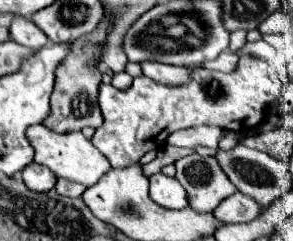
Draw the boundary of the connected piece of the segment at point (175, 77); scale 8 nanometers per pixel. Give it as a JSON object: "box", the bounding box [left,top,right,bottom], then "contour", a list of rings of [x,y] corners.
{"box":[141,62,195,84],"contour":[[[143,62],[141,68],[147,78],[159,84],[185,84],[191,78],[191,72],[195,70],[187,66],[171,66],[171,64],[161,64],[161,62]]]}

